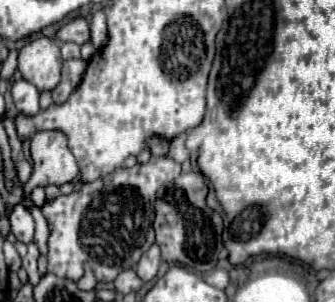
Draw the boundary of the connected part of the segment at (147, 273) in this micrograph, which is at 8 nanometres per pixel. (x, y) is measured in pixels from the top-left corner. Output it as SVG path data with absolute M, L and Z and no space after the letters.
M153 245L137 263L137 269L135 273L139 275L141 281L151 281L155 275L157 275L157 269L159 269L159 263L161 263L161 255L159 255L159 247Z

